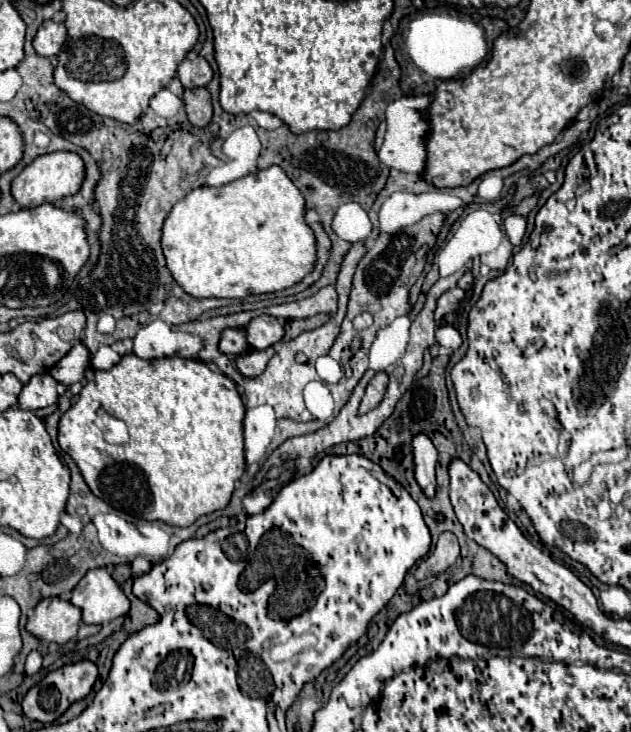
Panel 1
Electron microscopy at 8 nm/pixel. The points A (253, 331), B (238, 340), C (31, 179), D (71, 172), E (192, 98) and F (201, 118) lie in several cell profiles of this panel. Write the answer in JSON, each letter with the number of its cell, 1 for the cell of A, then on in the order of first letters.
{"A":1,"B":2,"C":3,"D":3,"E":4,"F":4}

